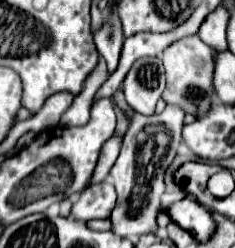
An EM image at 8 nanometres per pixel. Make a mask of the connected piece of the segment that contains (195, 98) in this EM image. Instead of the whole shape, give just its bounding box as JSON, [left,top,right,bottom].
[162,34,214,116]

